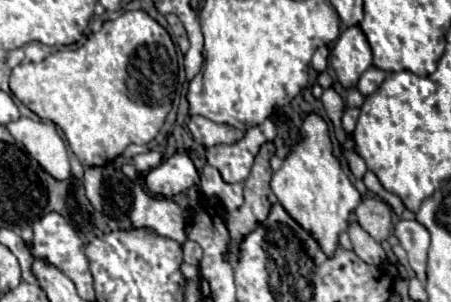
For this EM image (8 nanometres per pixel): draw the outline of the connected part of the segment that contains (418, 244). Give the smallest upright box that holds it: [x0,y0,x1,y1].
[396,220,430,284]

